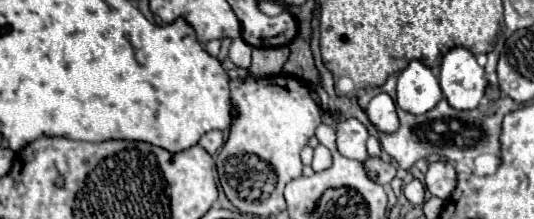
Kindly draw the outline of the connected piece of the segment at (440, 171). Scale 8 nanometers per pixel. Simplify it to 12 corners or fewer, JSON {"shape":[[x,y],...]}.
{"shape":[[434,162],[426,172],[432,196],[450,198],[456,170],[448,162]]}

